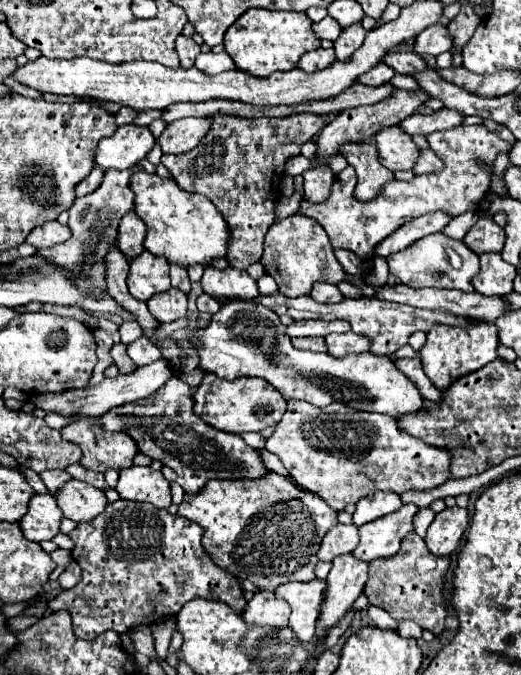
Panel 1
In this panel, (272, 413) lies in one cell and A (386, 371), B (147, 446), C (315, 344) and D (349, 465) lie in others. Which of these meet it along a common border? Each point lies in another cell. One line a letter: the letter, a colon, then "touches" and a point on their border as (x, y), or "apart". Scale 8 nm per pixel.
A: touches (250, 377)
B: touches (206, 421)
C: apart
D: touches (283, 414)

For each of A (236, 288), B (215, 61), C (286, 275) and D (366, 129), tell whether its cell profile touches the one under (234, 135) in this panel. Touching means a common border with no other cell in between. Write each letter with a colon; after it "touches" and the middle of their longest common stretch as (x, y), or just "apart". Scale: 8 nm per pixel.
A: touches (237, 268)
B: apart
C: touches (264, 240)
D: touches (319, 132)

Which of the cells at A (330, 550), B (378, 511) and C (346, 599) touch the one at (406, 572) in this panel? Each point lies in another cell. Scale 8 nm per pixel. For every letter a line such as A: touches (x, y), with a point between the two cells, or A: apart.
A: apart
B: apart
C: touches (367, 577)

